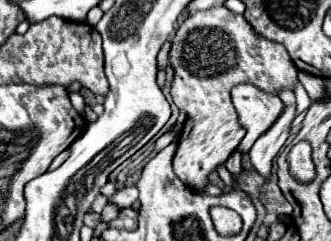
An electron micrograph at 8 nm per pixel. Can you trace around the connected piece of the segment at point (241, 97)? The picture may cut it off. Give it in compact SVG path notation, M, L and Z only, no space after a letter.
M239 84L231 92L233 104L239 114L239 124L247 130L239 152L249 152L249 148L255 144L255 140L277 120L277 116L283 112L283 102L279 96L261 92L261 88L253 84Z

